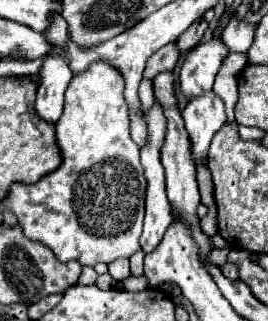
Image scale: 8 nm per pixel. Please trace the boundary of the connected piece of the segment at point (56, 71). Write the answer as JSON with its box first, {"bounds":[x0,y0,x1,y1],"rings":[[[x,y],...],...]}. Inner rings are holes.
{"bounds":[36,60,72,122],"rings":[[[42,60],[38,76],[42,78],[42,86],[38,88],[36,112],[40,118],[56,122],[62,116],[64,92],[72,78],[72,72],[66,68],[66,64],[62,64],[62,60]]]}

